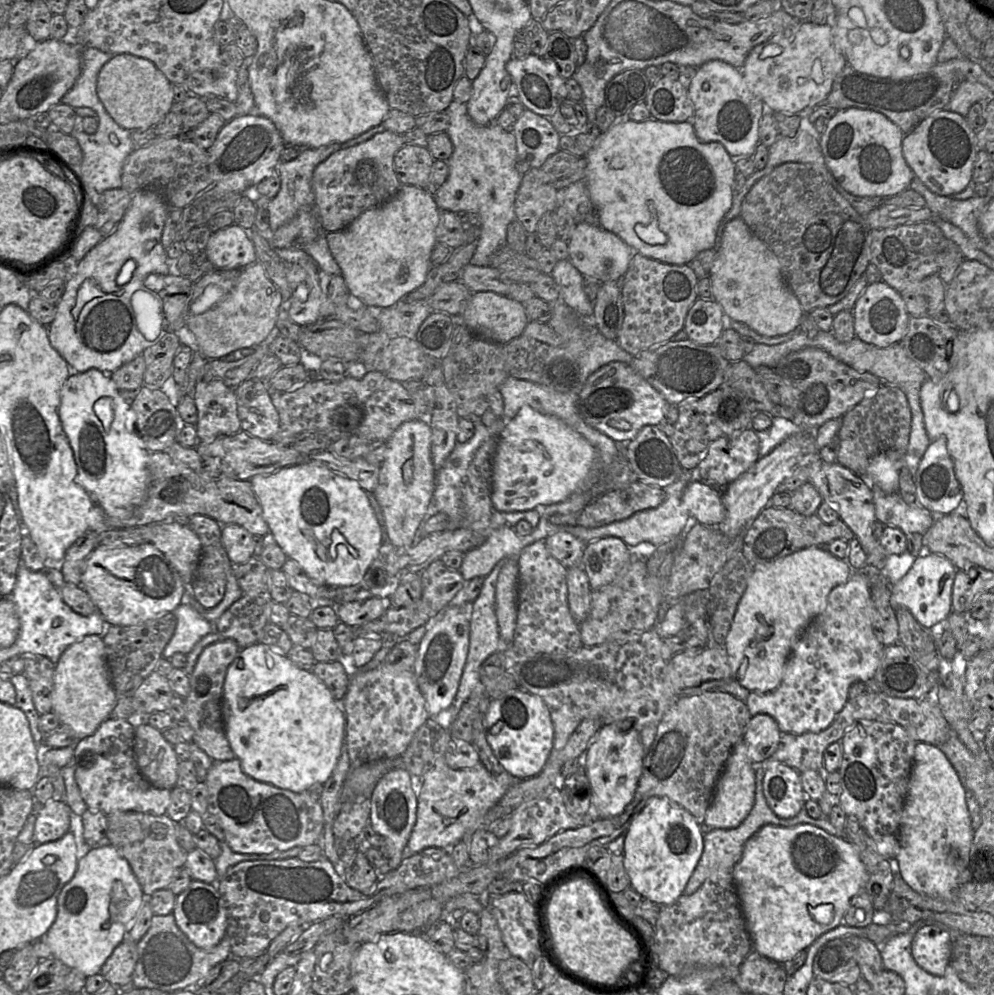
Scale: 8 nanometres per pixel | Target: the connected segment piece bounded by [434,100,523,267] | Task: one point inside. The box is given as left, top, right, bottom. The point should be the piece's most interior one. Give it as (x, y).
(483, 178)

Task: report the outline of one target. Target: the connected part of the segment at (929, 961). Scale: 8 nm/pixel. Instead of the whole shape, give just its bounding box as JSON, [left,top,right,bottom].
[912,924,953,976]

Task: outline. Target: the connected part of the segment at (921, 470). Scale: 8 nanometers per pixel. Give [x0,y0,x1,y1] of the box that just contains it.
[913,437,963,515]

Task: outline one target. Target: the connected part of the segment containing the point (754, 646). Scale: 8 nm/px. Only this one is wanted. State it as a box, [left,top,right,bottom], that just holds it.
[725,546,853,693]

